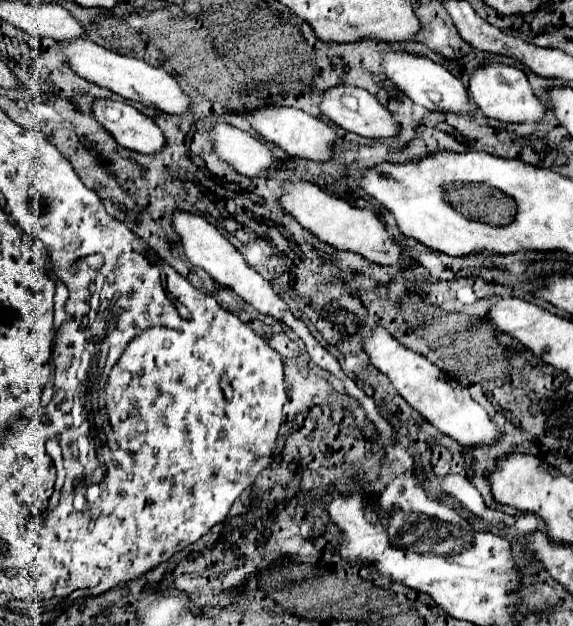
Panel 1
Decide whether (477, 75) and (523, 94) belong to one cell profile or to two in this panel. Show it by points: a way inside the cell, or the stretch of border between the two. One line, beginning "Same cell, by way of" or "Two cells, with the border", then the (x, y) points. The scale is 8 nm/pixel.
Same cell, by way of (479, 77)

